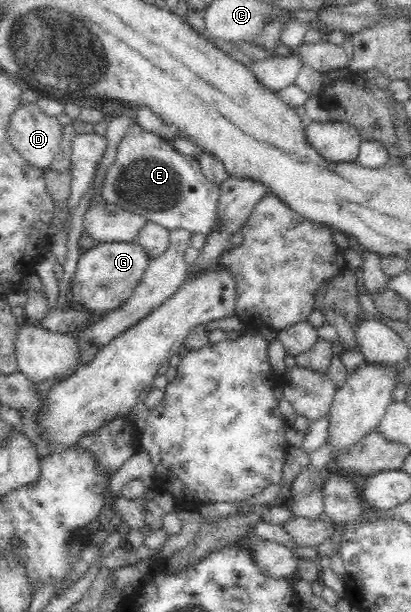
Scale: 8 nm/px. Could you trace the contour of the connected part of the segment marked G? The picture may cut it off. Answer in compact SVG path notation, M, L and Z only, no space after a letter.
M134 241L99 243L91 249L85 249L84 254L79 256L77 270L71 282L72 304L100 318L120 310L140 284L148 262L148 253Z

